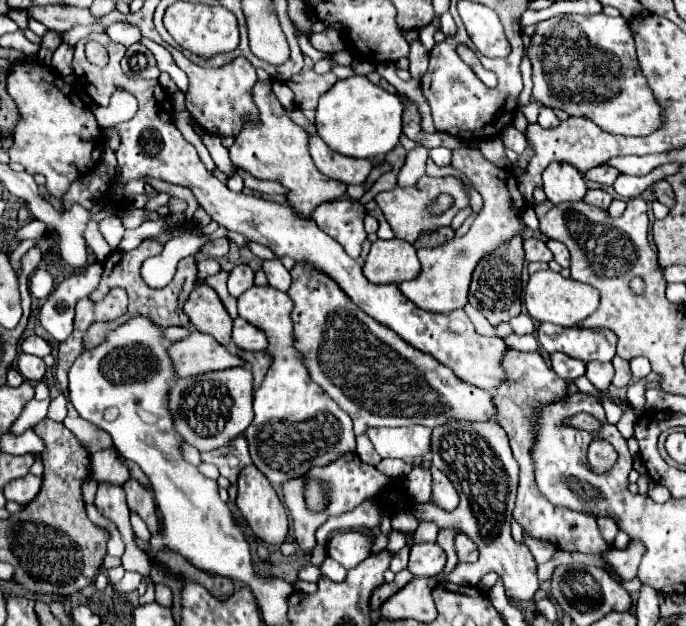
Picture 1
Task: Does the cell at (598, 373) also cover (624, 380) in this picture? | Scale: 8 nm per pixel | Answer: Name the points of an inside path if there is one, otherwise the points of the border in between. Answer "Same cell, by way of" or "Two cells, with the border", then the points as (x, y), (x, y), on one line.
Two cells, with the border (611, 362), (615, 370), (615, 374), (612, 378), (611, 383)

